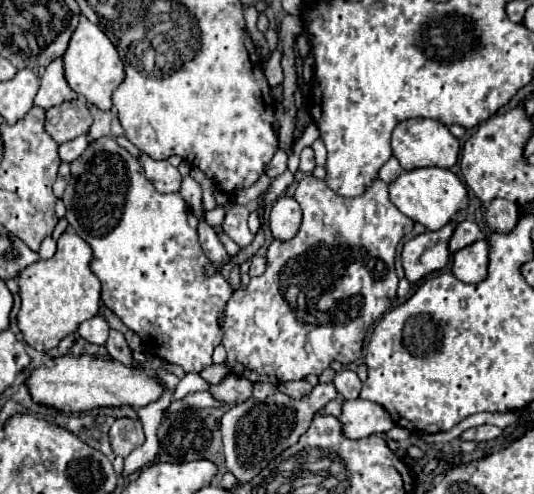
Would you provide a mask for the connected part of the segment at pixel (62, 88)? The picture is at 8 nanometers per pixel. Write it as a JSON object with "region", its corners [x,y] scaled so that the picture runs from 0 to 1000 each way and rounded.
{"region":[[[107,115],[88,132],[77,156],[77,176],[66,196],[66,209],[77,213],[81,221],[92,221],[133,200],[144,200],[144,188],[125,172],[118,152],[118,119]]]}

